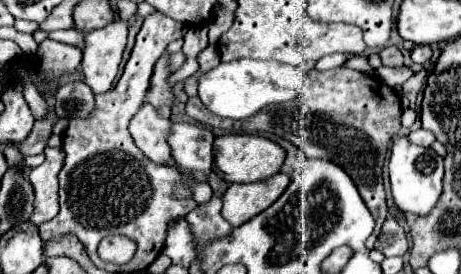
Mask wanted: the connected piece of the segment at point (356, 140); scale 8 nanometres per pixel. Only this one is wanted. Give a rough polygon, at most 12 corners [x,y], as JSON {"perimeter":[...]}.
{"perimeter":[[345,65],[243,121],[199,97],[207,127],[269,131],[307,157],[343,165],[375,219],[387,219],[381,169],[401,129],[399,97]]}

